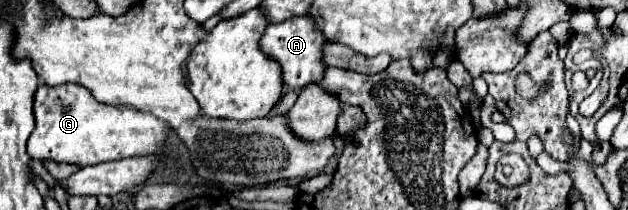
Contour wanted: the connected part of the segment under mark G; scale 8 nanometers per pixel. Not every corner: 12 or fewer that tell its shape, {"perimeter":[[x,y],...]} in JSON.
{"perimeter":[[40,85],[28,155],[80,167],[150,155],[152,113]]}

